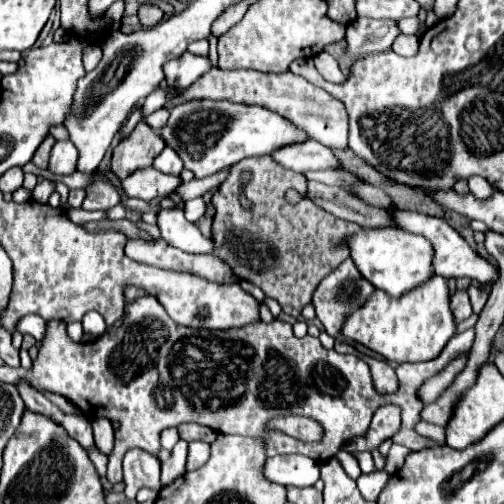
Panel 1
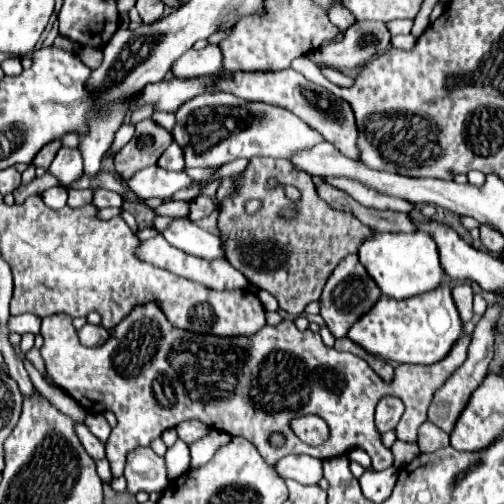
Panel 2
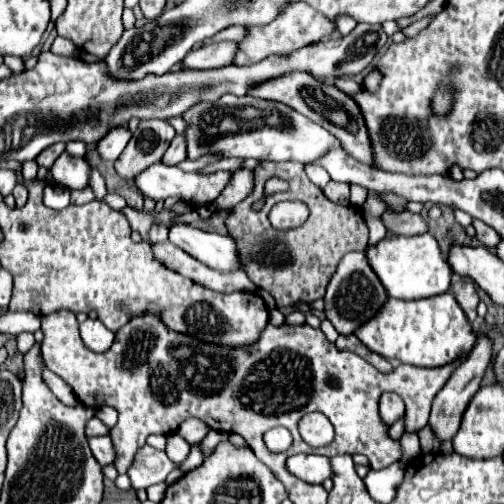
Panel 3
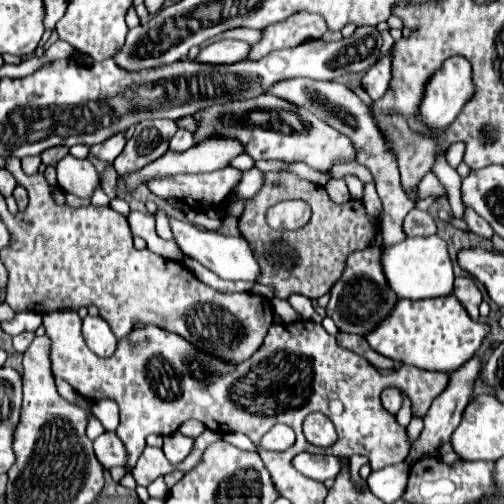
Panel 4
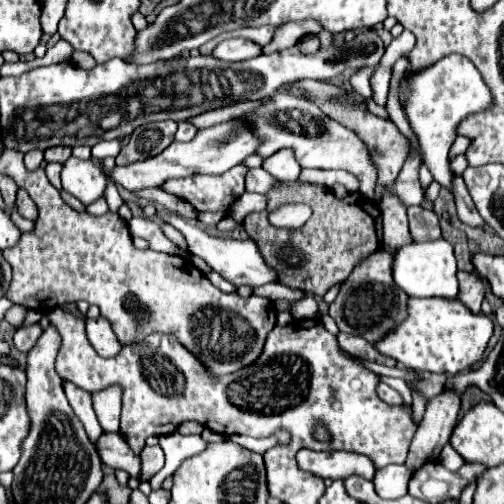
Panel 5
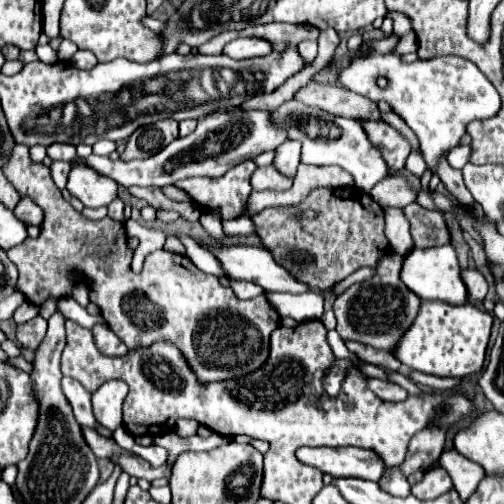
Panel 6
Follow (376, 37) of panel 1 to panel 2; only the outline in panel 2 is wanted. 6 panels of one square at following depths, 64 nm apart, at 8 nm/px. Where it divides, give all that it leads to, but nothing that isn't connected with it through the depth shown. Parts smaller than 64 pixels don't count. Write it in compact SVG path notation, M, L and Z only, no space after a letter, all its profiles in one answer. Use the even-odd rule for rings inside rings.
M356 22L344 32L342 42L332 42L328 46L318 48L318 52L310 52L310 58L318 66L330 66L336 70L346 70L346 68L362 68L372 56L380 54L390 46L390 32L384 22Z

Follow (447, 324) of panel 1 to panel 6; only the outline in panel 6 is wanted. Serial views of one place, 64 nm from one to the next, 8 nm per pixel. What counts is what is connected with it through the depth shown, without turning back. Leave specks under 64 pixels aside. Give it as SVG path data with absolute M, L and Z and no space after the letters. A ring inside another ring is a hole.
M422 300L412 328L404 332L400 344L396 344L392 354L408 368L420 370L424 374L468 378L480 372L484 366L490 330L492 316L472 304L452 306L440 300Z

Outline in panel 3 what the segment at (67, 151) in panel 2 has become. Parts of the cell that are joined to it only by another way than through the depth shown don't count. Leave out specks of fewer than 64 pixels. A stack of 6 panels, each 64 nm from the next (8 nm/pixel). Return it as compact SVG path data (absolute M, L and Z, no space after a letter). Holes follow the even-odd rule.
M62 152L56 162L50 168L50 174L56 184L68 188L68 190L82 190L88 186L88 176L90 176L90 166L84 158L80 156L70 156Z

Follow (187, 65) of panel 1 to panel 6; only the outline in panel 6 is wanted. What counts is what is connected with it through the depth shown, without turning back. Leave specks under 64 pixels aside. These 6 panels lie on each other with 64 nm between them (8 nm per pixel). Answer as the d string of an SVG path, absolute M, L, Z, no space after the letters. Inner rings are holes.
M236 38L222 48L222 54L236 58L236 60L258 58L258 56L266 56L270 52L272 52L270 42L266 42L262 38Z

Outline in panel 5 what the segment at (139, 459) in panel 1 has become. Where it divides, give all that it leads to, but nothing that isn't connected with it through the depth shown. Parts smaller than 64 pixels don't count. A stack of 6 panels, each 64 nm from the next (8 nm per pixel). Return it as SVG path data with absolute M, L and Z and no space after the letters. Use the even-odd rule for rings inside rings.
M159 445L145 446L140 455L141 470L138 480L140 482L148 482L162 466L164 466L164 456Z

